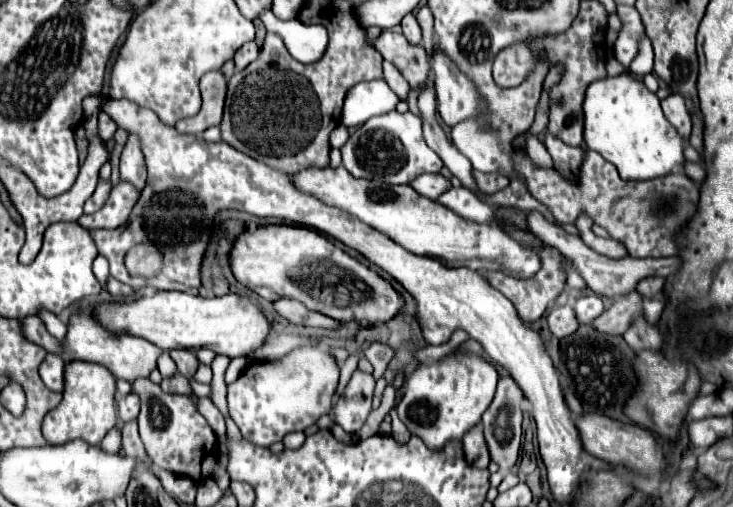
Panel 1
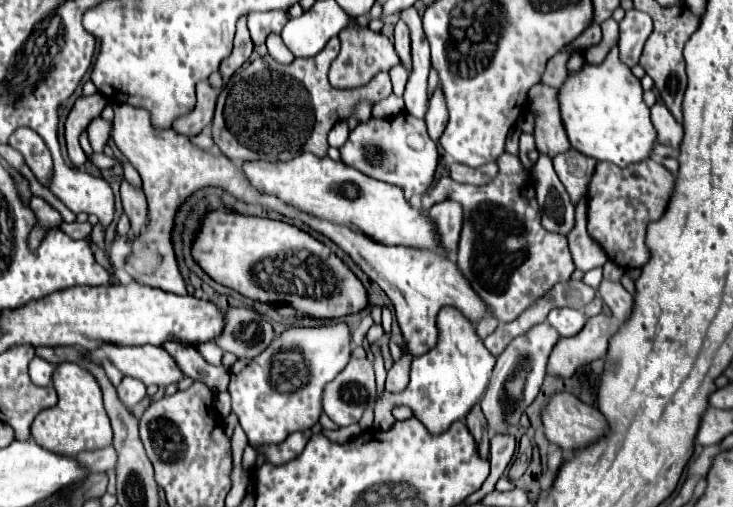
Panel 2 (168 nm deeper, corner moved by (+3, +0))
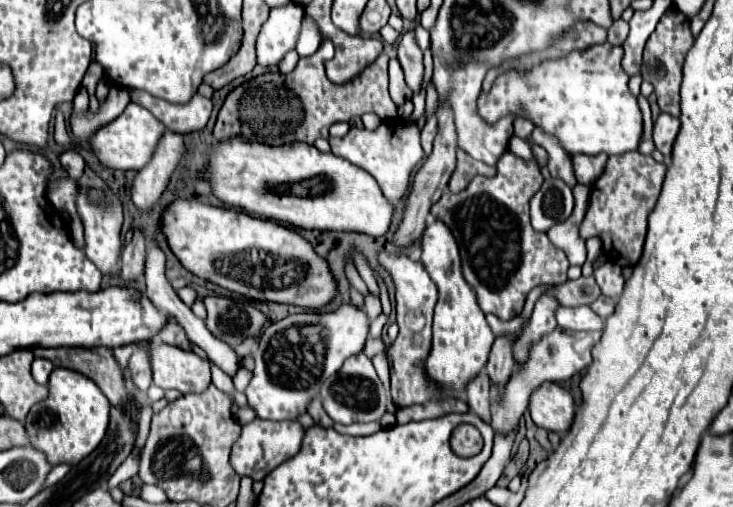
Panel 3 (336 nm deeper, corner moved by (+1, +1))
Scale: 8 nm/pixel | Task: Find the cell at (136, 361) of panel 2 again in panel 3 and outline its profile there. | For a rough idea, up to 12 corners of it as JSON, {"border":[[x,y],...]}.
{"border":[[150,343],[154,383],[180,393],[212,385],[210,361]]}

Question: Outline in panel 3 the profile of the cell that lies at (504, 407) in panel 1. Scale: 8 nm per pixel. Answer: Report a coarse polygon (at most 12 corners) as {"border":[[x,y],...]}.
{"border":[[542,295],[520,339],[514,343],[516,363],[524,363],[530,343],[556,329],[554,295]]}

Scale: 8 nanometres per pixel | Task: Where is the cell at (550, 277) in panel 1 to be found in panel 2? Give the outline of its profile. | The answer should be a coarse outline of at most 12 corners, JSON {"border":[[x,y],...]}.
{"border":[[504,152],[486,186],[442,176],[466,216],[458,268],[512,322],[576,266]]}

